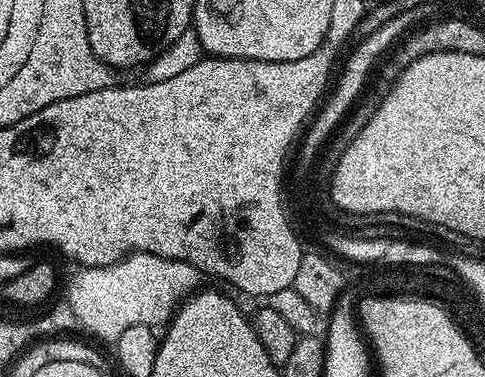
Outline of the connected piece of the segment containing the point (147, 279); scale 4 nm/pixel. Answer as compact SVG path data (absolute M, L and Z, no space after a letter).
M129 253L127 257L116 261L113 265L80 267L75 271L77 273L73 275L72 282L68 285L66 300L78 317L79 328L83 332L93 333L97 337L95 338L97 342L108 341L108 343L116 342L118 335L122 335L122 331L127 331L130 327L167 326L181 302L197 292L201 288L200 281L202 282L200 270L194 268L190 263L166 259L162 255L150 255L149 253Z

